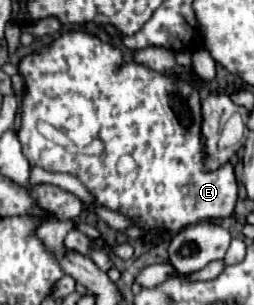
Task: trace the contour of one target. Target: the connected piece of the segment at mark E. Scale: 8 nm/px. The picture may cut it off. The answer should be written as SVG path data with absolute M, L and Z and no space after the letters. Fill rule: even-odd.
M67 30L63 32L59 38L55 38L47 48L41 48L33 54L27 54L21 58L19 62L19 74L25 78L25 96L23 96L23 124L21 124L21 130L19 130L19 140L23 144L23 152L29 160L31 166L41 166L49 172L67 172L67 174L73 174L77 176L83 186L93 194L95 198L95 204L101 204L113 212L119 212L119 214L125 214L127 218L135 220L135 224L143 230L147 230L145 234L145 244L151 244L157 240L159 234L151 234L151 230L159 230L159 232L167 232L167 234L173 234L189 224L197 224L201 220L215 220L215 218L229 218L235 210L235 204L237 204L237 180L235 180L235 174L233 174L233 166L227 162L223 164L221 168L217 170L205 170L205 162L203 162L203 142L201 142L201 100L199 100L199 92L197 92L197 86L191 84L189 78L185 76L173 76L173 74L161 74L161 72L155 72L143 64L137 64L137 62L125 62L123 60L123 52L121 48L109 44L109 42L103 42L101 38L97 38L95 34L91 32L83 32L83 30ZM37 120L43 120L47 124L51 124L61 136L63 140L51 140L43 134L39 134L37 130ZM93 140L101 140L105 144L105 150L103 154L85 154L81 152L81 148L87 148ZM129 154L133 160L135 160L135 168L127 174L121 174L119 172L119 160ZM157 184L163 184L163 192L159 194L157 192Z

